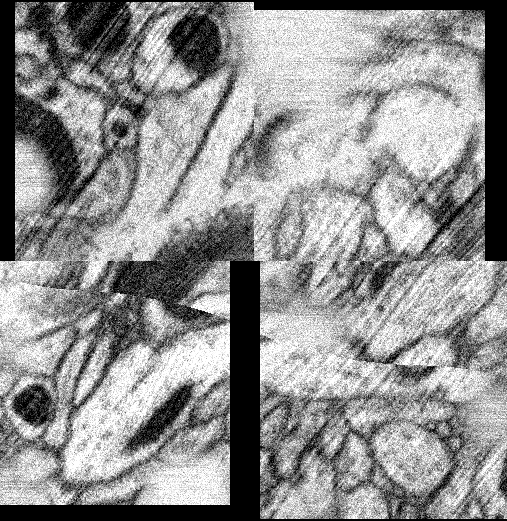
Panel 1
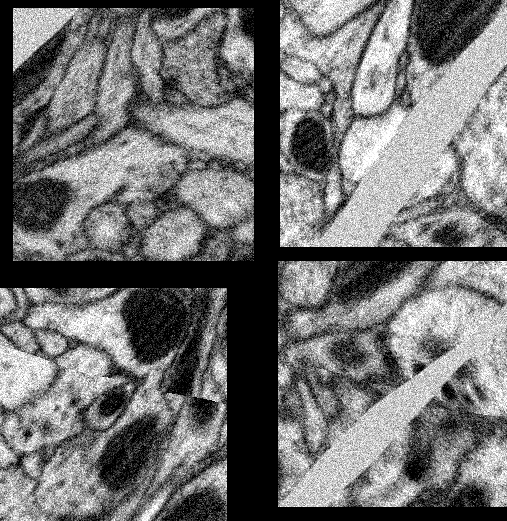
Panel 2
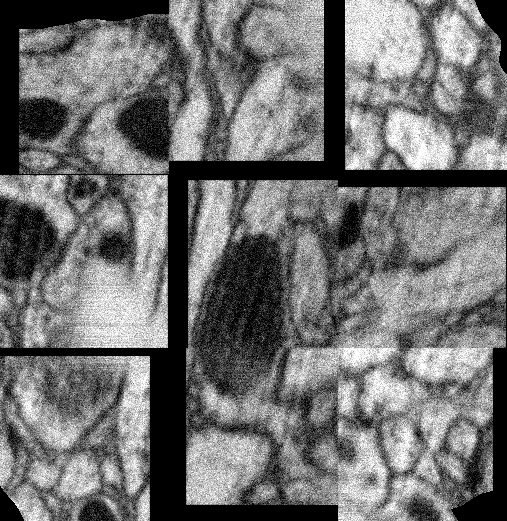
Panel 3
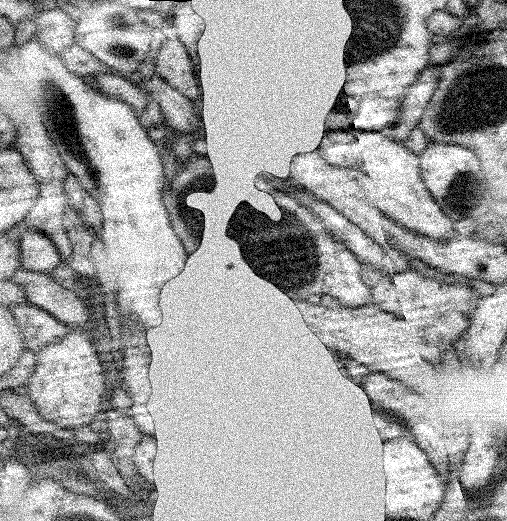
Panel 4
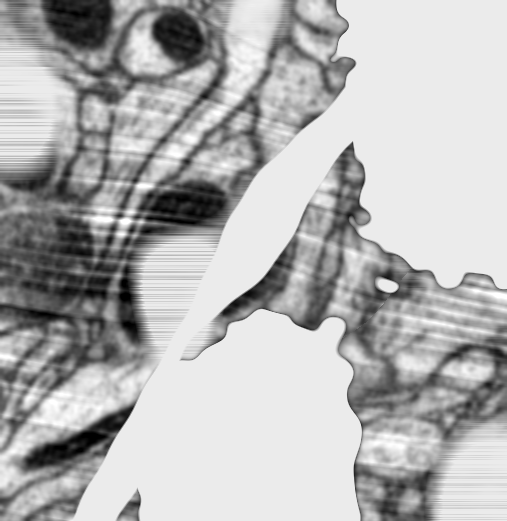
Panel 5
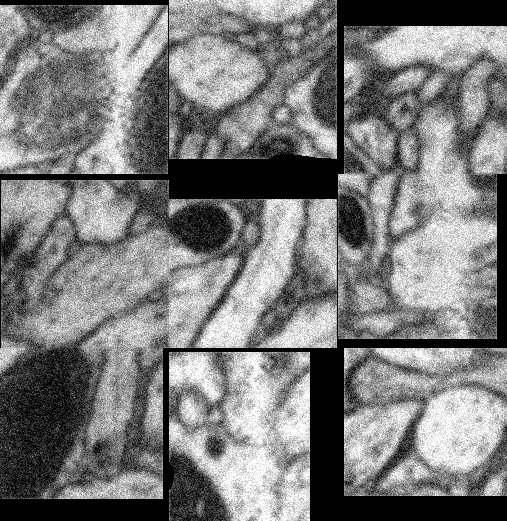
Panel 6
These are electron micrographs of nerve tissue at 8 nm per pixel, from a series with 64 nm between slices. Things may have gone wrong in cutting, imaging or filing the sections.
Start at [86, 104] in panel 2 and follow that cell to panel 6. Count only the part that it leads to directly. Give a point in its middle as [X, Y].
[105, 439]

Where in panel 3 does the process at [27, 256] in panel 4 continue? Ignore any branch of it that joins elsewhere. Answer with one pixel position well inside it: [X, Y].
[245, 341]

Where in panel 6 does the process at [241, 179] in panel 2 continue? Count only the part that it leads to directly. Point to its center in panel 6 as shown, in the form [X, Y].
[214, 71]

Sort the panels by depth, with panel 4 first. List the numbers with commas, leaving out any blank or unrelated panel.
4, 5, 1, 6, 3, 2

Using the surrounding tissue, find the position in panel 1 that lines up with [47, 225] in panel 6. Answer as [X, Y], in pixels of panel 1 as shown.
[362, 241]

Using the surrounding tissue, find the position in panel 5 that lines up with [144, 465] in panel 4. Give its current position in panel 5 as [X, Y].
[469, 378]

